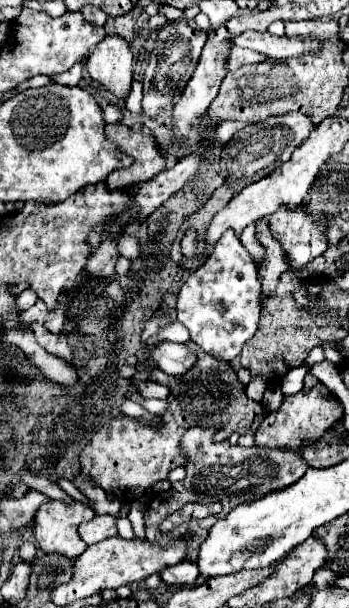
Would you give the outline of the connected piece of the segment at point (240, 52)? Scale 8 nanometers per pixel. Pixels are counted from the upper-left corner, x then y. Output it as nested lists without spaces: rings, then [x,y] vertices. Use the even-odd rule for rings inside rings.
[[[231,48],[229,56],[227,56],[227,70],[237,70],[245,64],[257,64],[257,62],[263,62],[263,60],[267,60],[267,56],[257,54],[257,52],[249,52],[249,50],[243,50],[243,48]]]

